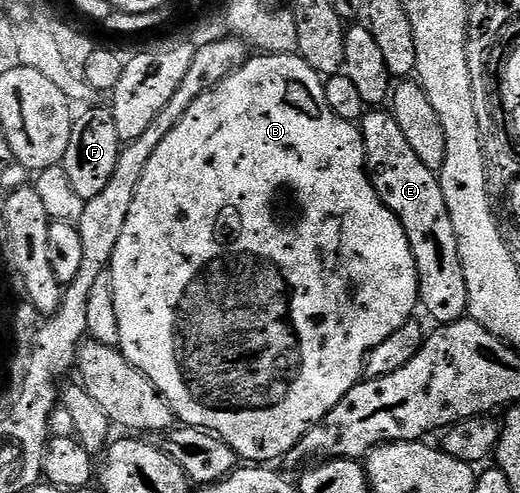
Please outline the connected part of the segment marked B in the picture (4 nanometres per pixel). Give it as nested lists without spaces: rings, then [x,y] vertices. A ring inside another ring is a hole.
[[[259,53],[255,56],[248,58],[245,66],[238,67],[233,74],[226,75],[216,87],[209,89],[209,93],[199,95],[197,101],[193,101],[193,105],[189,105],[189,109],[181,117],[179,124],[169,133],[169,137],[165,137],[165,141],[161,141],[161,145],[157,145],[157,153],[153,153],[153,157],[149,157],[149,165],[145,165],[141,185],[137,185],[135,190],[133,206],[129,208],[125,229],[121,229],[121,238],[113,249],[109,274],[113,289],[113,309],[117,309],[118,350],[123,352],[125,358],[138,371],[145,373],[145,377],[149,377],[149,381],[159,390],[159,394],[167,400],[171,410],[174,411],[176,420],[188,427],[200,427],[203,431],[210,431],[212,435],[226,441],[240,460],[246,461],[248,464],[271,465],[274,464],[274,459],[282,460],[291,452],[295,445],[301,441],[301,437],[305,437],[305,433],[309,433],[309,429],[316,427],[327,416],[329,409],[333,409],[333,405],[337,405],[337,401],[341,401],[341,397],[345,397],[345,393],[349,393],[349,389],[353,389],[356,383],[360,382],[365,373],[367,355],[374,347],[381,345],[381,341],[385,341],[385,337],[397,333],[397,329],[401,329],[401,325],[412,322],[414,315],[411,314],[414,313],[415,307],[417,311],[421,300],[419,298],[419,274],[413,257],[413,249],[409,245],[409,237],[405,233],[401,220],[383,204],[381,197],[371,184],[371,177],[366,168],[367,154],[363,148],[362,130],[356,124],[337,117],[337,113],[333,113],[333,109],[329,109],[329,105],[325,101],[324,80],[298,53],[292,55]]]

